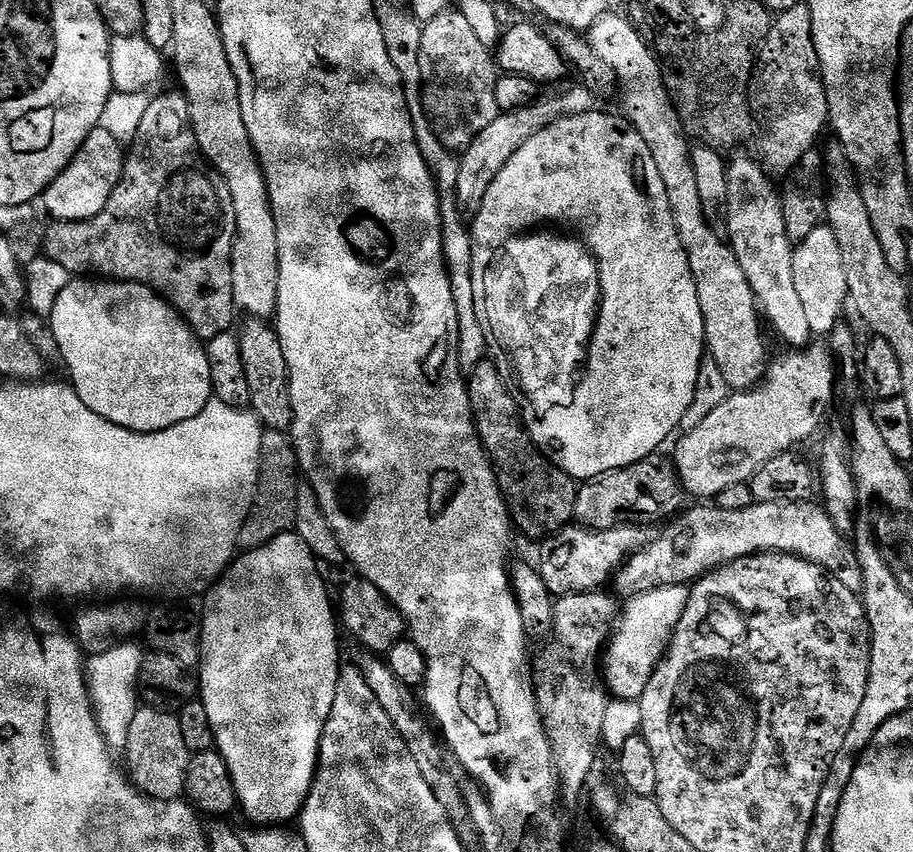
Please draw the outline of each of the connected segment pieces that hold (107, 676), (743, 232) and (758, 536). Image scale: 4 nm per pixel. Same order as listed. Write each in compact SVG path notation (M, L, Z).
M121 642L107 652L93 655L86 664L86 679L94 705L100 732L104 736L109 749L127 749L130 722L134 722L134 714L138 707L136 686L141 683L141 672L146 659L146 652L136 642Z
M736 156L727 161L728 187L734 193L729 195L726 205L726 225L728 224L727 243L732 253L738 258L742 266L742 274L752 287L752 293L757 296L759 307L766 315L766 320L772 323L772 328L793 349L799 350L809 343L810 336L804 329L808 328L806 310L802 310L802 298L798 298L798 290L794 290L794 274L792 273L792 253L794 241L788 235L788 226L784 217L784 202L781 193L771 184L769 173L762 167L759 159L751 160L748 156Z
M753 503L751 508L733 512L715 506L696 506L700 508L692 508L689 512L681 511L657 540L655 537L647 548L635 552L616 571L615 595L631 598L655 588L675 584L688 586L732 561L759 553L789 553L801 560L819 564L835 579L842 581L850 591L863 593L866 587L864 572L860 569L851 546L844 541L847 540L845 533L836 529L836 523L819 503L812 503Z

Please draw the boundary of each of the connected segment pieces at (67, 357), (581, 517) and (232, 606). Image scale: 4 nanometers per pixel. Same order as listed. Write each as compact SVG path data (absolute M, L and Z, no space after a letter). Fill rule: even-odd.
M92 278L69 279L62 294L58 294L58 302L54 306L50 321L54 338L57 339L59 359L64 360L69 374L72 375L70 384L76 389L78 398L82 398L82 402L91 412L98 414L102 419L108 420L112 424L117 424L120 428L127 428L130 432L164 432L170 426L178 426L182 422L202 414L204 407L214 398L212 379L210 378L210 362L205 345L188 327L184 317L163 296L153 292L145 285L131 282L97 282Z
M649 458L637 464L625 463L622 470L612 470L593 480L583 481L576 493L575 519L595 532L618 528L621 524L649 526L679 513L683 500L686 496L673 465L663 464L660 458Z
M295 531L283 532L270 543L261 548L245 551L233 559L229 569L216 581L214 587L207 593L209 600L208 613L203 613L200 630L200 672L198 671L198 700L204 705L206 718L212 727L215 751L220 751L223 767L232 781L236 792L239 811L245 812L256 826L288 826L295 821L304 808L306 798L312 789L316 777L316 763L320 757L320 739L324 733L326 722L330 718L330 710L334 706L334 694L340 681L340 640L336 637L338 616L334 604L328 601L328 588L316 569L316 560L308 549L308 544Z

